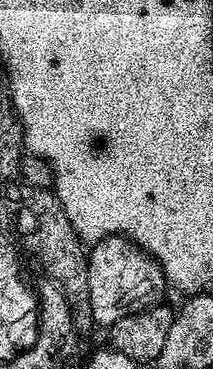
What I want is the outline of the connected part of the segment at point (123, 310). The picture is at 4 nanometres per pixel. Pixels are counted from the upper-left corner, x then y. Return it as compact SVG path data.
M107 236L98 241L90 249L87 269L91 319L96 325L109 326L129 314L155 307L164 299L163 291L169 288L159 261L148 256L126 236Z

